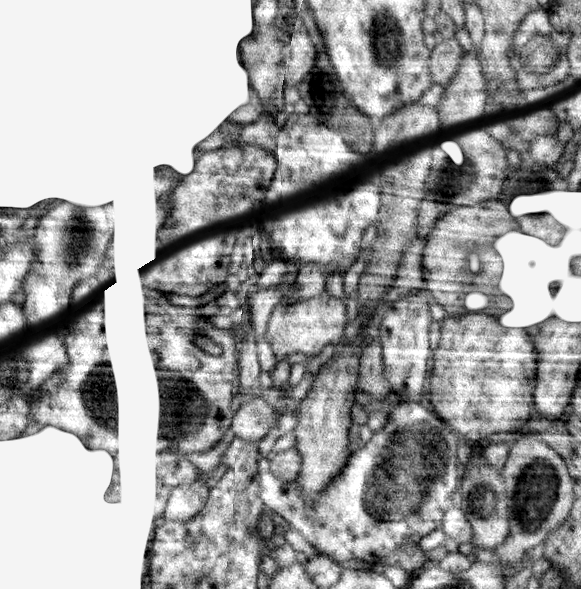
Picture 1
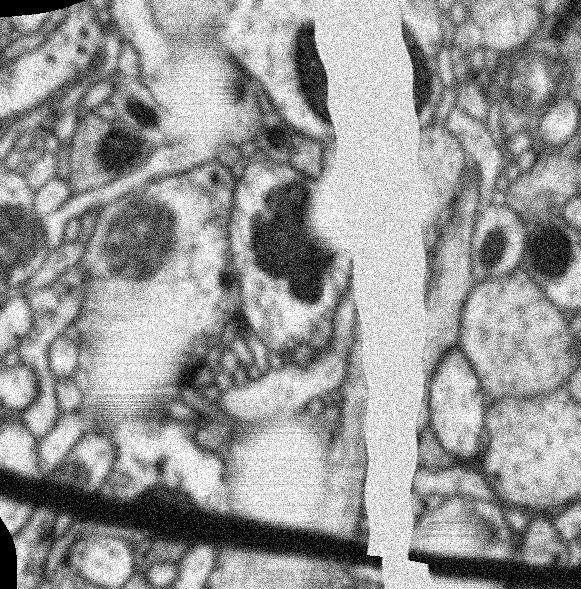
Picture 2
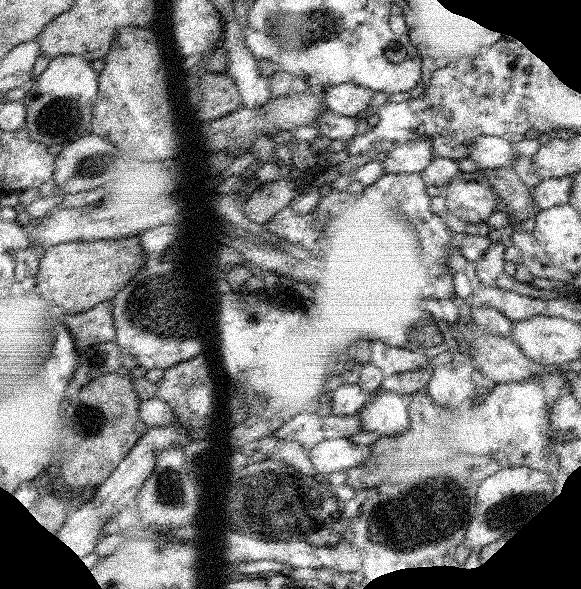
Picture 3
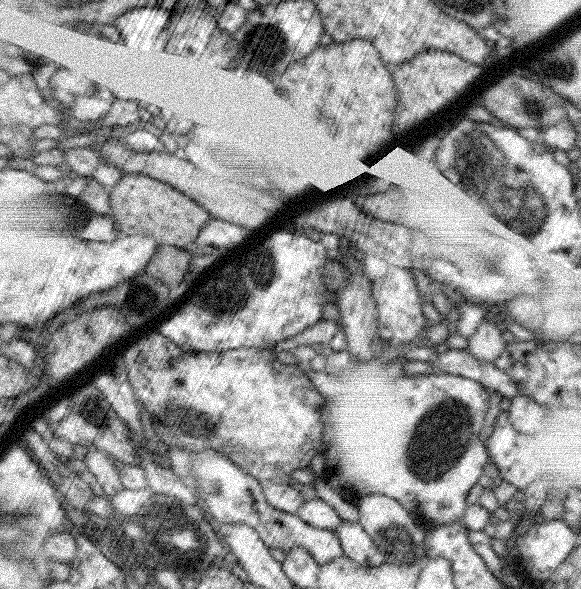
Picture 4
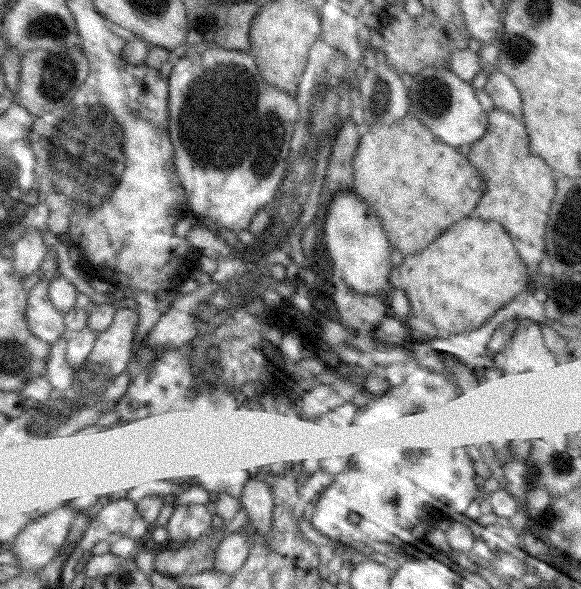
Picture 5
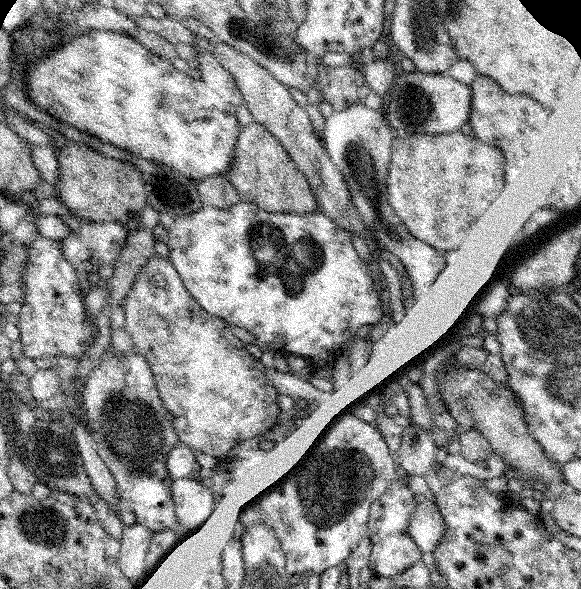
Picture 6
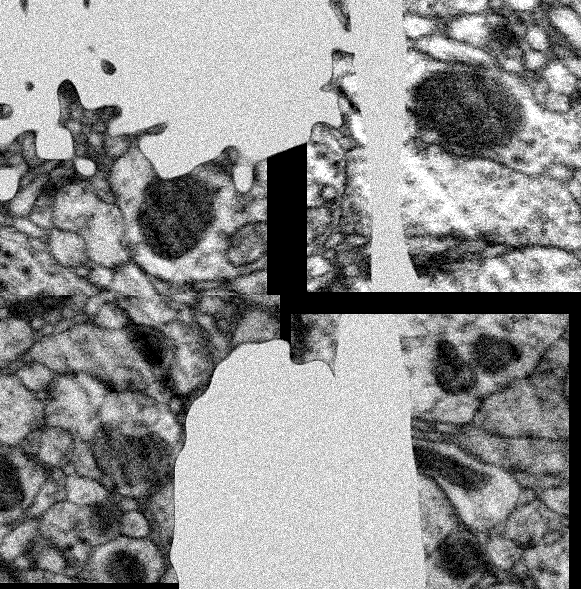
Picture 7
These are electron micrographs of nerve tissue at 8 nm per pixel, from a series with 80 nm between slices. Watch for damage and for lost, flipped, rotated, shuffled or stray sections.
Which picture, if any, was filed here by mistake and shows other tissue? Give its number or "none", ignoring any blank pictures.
none

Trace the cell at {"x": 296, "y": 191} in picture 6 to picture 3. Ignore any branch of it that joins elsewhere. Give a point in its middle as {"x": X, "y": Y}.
{"x": 76, "y": 275}

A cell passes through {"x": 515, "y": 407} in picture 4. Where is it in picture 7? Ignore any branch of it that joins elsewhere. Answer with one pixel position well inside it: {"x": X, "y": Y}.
{"x": 67, "y": 247}

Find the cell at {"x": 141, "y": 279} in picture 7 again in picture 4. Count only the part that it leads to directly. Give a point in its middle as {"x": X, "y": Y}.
{"x": 486, "y": 345}

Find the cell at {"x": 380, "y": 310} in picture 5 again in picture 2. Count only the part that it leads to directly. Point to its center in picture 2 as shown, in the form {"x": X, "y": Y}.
{"x": 429, "y": 454}

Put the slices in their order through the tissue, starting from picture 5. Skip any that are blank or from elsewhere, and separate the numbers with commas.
5, 3, 2, 4, 1, 6, 7

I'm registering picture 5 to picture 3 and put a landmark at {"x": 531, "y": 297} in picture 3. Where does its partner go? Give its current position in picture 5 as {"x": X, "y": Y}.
{"x": 80, "y": 548}

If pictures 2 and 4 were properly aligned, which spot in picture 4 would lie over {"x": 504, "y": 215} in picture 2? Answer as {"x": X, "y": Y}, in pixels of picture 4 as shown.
{"x": 200, "y": 138}

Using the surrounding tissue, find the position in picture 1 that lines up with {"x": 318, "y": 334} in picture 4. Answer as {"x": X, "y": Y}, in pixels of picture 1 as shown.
{"x": 270, "y": 247}

